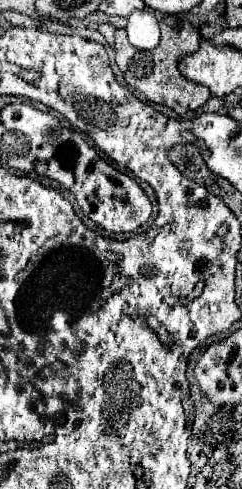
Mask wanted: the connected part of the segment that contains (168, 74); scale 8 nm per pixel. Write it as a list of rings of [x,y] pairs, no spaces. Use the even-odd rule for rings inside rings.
[[[165,16],[159,22],[159,26],[161,26],[161,42],[151,52],[143,52],[143,50],[133,48],[127,40],[127,32],[117,30],[115,32],[115,62],[121,68],[121,72],[125,76],[125,82],[129,86],[137,88],[149,102],[163,104],[163,106],[171,108],[173,112],[177,112],[179,116],[185,116],[185,114],[195,112],[197,108],[201,108],[211,96],[205,86],[187,82],[179,74],[179,68],[177,68],[179,60],[183,56],[189,56],[191,52],[197,52],[197,48],[201,44],[201,34],[199,34],[197,26],[193,26],[189,20],[183,20],[179,16]]]

